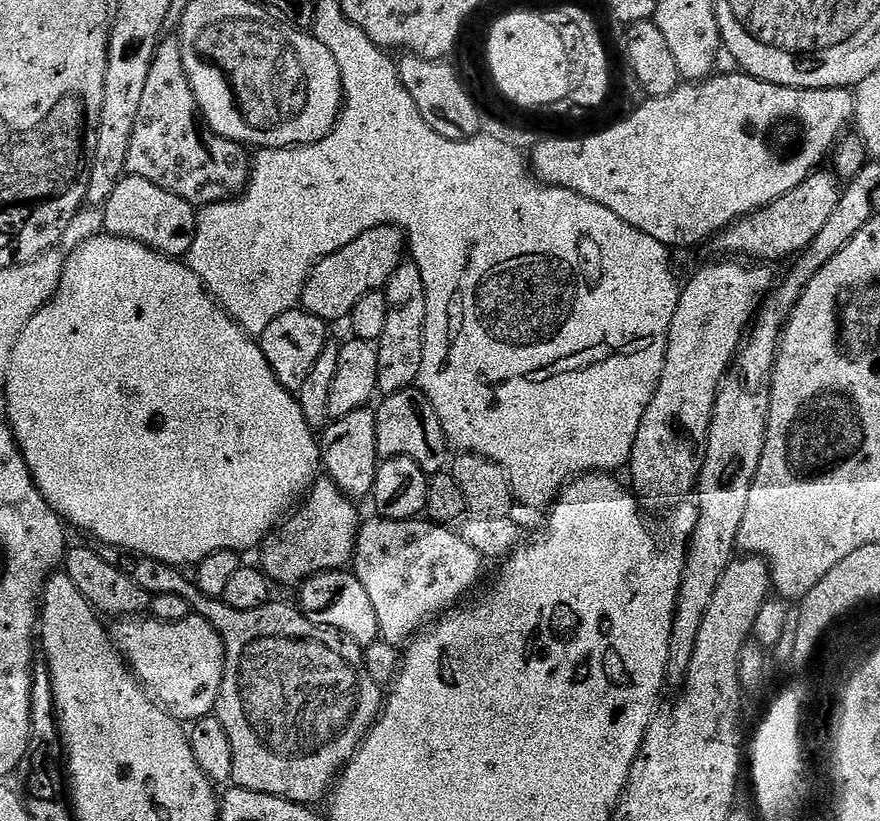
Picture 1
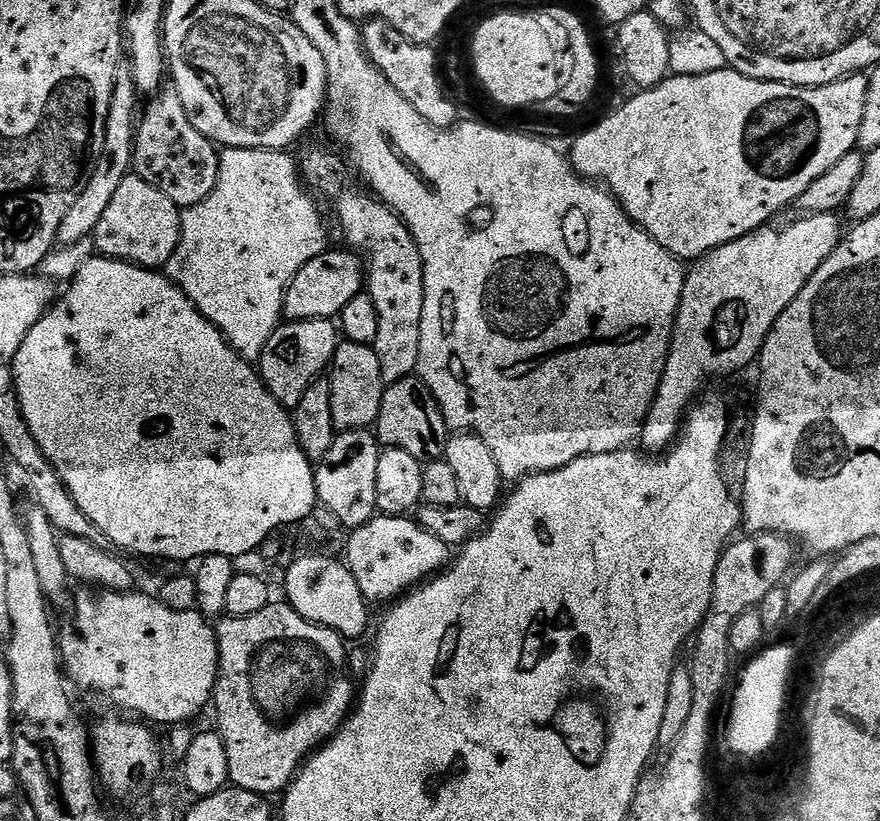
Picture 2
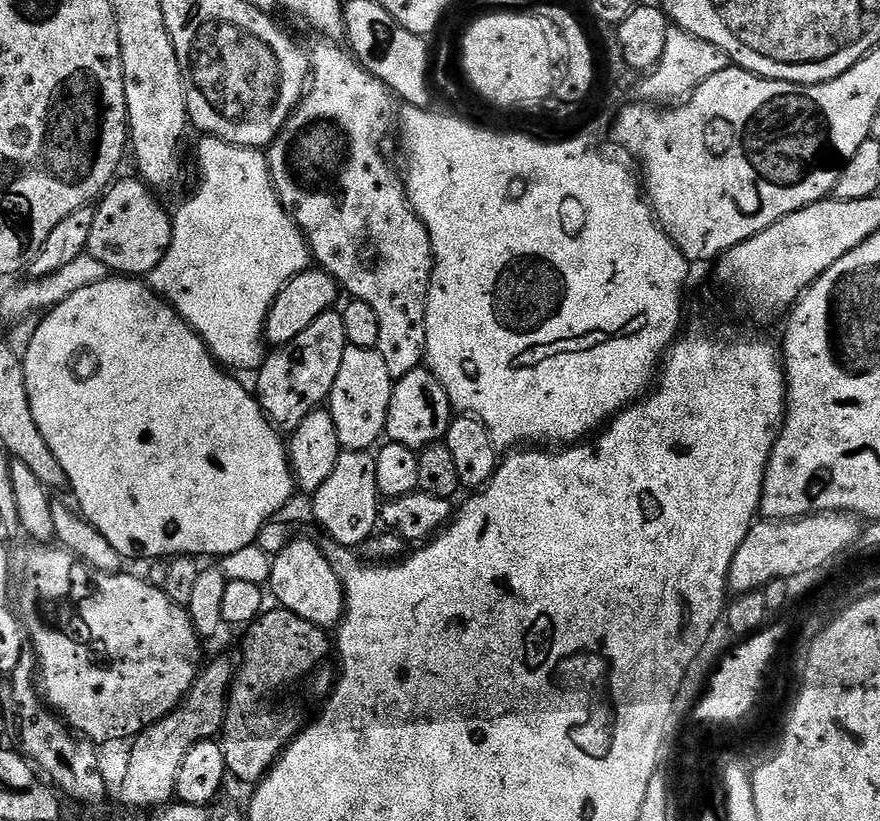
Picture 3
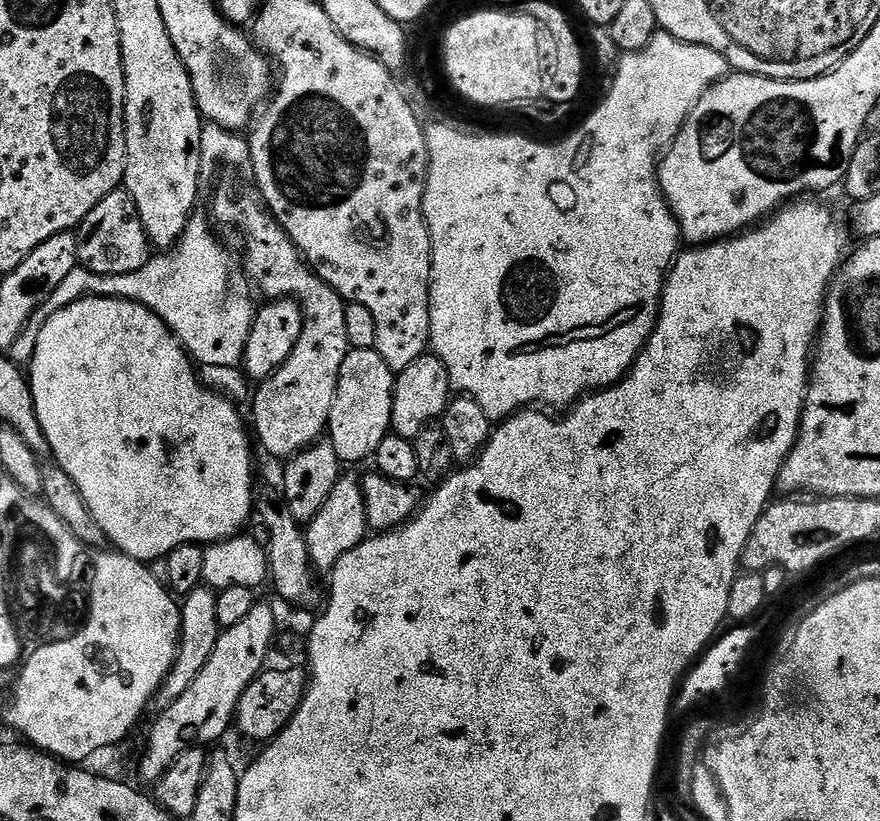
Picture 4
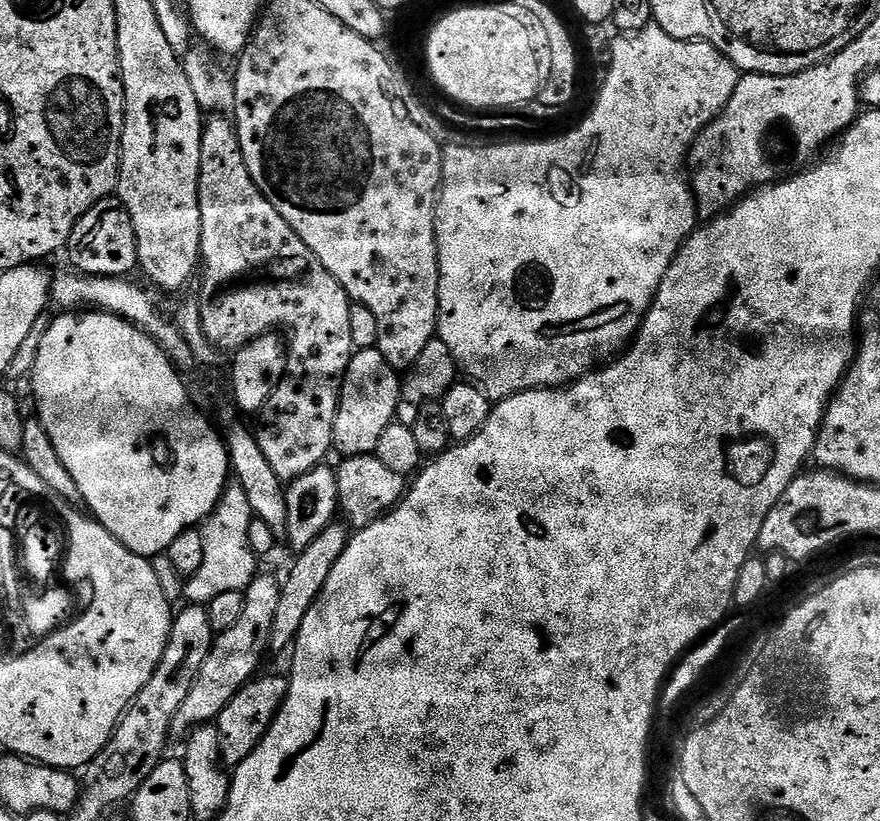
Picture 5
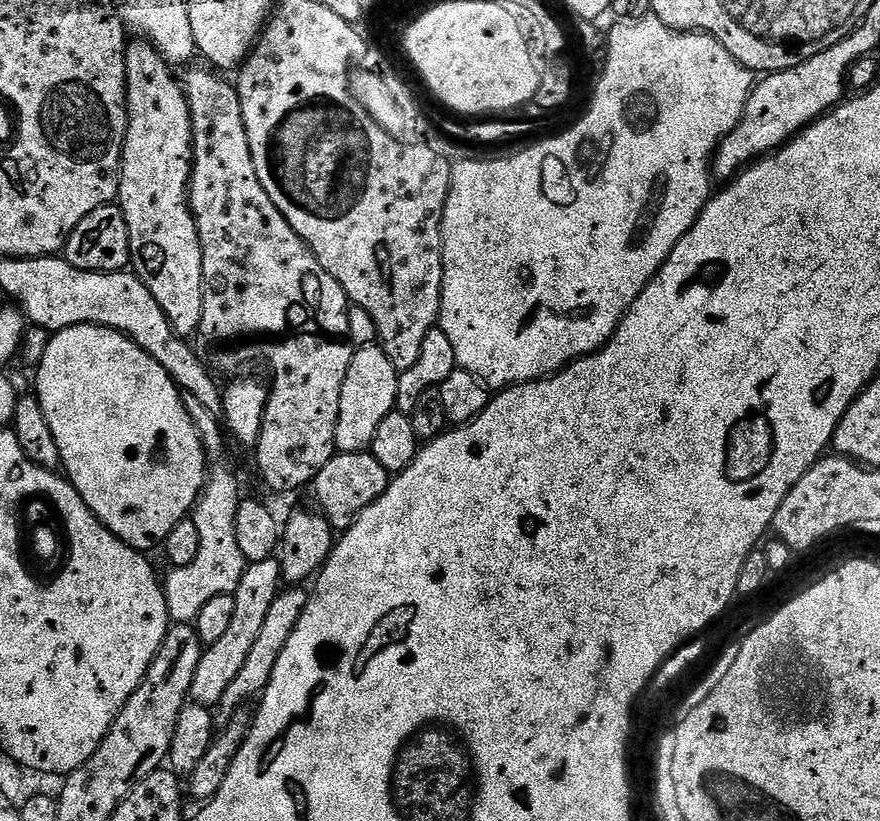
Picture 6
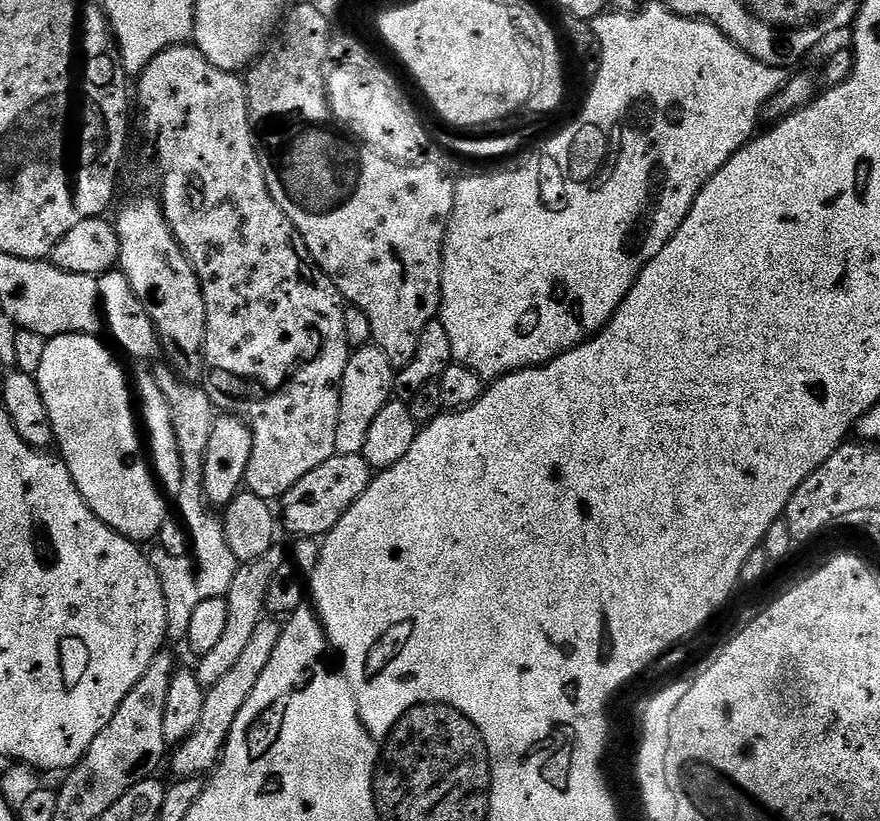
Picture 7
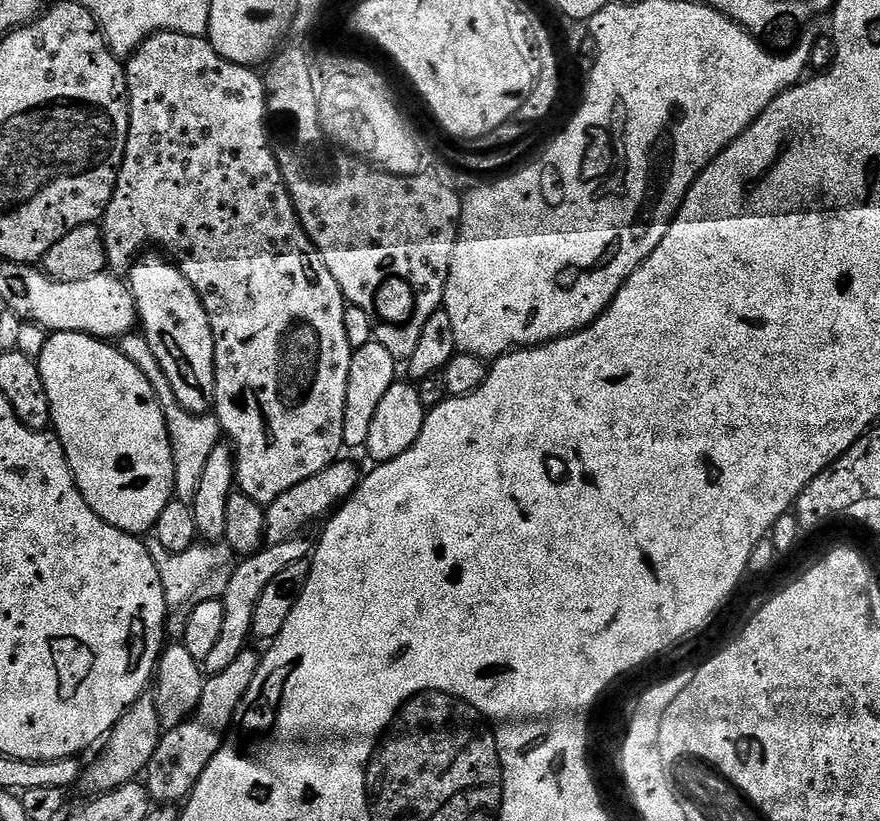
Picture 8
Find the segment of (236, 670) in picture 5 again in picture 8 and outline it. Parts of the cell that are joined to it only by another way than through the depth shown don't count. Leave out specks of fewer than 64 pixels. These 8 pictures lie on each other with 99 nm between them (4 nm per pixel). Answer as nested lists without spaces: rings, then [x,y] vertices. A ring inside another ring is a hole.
[[[293,538],[281,544],[268,544],[259,550],[245,555],[239,561],[230,578],[230,586],[226,586],[223,594],[226,618],[222,625],[222,635],[218,637],[218,643],[213,647],[212,653],[202,661],[202,667],[208,676],[222,674],[249,647],[252,640],[252,623],[254,622],[254,610],[258,606],[258,598],[262,598],[262,590],[270,586],[270,581],[282,574],[286,566],[294,566],[298,562],[308,560],[313,551],[313,541],[300,540],[304,538]]]

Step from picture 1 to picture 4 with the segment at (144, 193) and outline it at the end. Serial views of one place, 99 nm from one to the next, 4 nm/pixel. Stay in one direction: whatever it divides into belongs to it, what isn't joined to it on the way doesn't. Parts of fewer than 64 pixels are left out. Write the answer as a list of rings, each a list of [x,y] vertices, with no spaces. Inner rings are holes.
[[[123,190],[111,192],[86,218],[78,225],[76,232],[79,267],[90,270],[94,274],[130,274],[142,270],[150,259],[150,245],[148,235],[142,226],[142,218],[130,198],[130,194]]]

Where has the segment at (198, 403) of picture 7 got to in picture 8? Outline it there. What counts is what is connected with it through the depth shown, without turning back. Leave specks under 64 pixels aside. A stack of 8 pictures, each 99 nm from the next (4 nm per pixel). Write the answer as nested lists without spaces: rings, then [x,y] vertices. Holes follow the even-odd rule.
[[[142,334],[119,337],[118,347],[122,355],[130,358],[130,362],[134,362],[134,366],[138,366],[138,370],[142,370],[142,374],[146,374],[150,386],[154,386],[154,394],[158,398],[166,418],[174,466],[180,470],[176,473],[174,496],[175,499],[191,502],[196,497],[198,490],[198,469],[206,466],[206,458],[210,458],[214,446],[222,443],[220,420],[215,414],[196,416],[190,410],[186,410],[182,406],[182,402],[178,402],[178,394],[174,394],[174,386],[170,386],[170,378],[166,378],[166,370],[162,370],[162,362],[158,362],[158,358],[154,358],[154,350],[150,350],[150,342],[146,342],[146,338]]]

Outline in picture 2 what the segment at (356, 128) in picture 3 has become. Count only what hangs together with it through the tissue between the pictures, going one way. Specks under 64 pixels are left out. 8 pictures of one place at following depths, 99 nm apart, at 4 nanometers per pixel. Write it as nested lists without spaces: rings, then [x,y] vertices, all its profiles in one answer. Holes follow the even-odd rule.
[[[312,148],[305,154],[304,160],[302,156],[298,167],[305,185],[313,193],[321,192],[332,203],[340,232],[348,243],[345,245],[366,261],[366,292],[374,298],[374,306],[378,306],[378,338],[374,345],[378,366],[382,366],[385,385],[396,384],[413,375],[418,366],[424,305],[422,254],[400,215],[376,199],[371,191],[365,190],[359,183],[356,185],[346,160],[345,164],[336,152]]]

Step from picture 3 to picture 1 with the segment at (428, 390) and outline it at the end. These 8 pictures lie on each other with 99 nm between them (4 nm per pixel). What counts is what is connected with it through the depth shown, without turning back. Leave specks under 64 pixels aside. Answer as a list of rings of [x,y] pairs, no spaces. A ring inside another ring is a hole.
[[[419,387],[404,388],[381,399],[380,408],[375,409],[378,430],[378,454],[384,460],[410,458],[423,472],[435,474],[443,472],[450,464],[450,445],[434,414],[434,406],[420,391]]]

